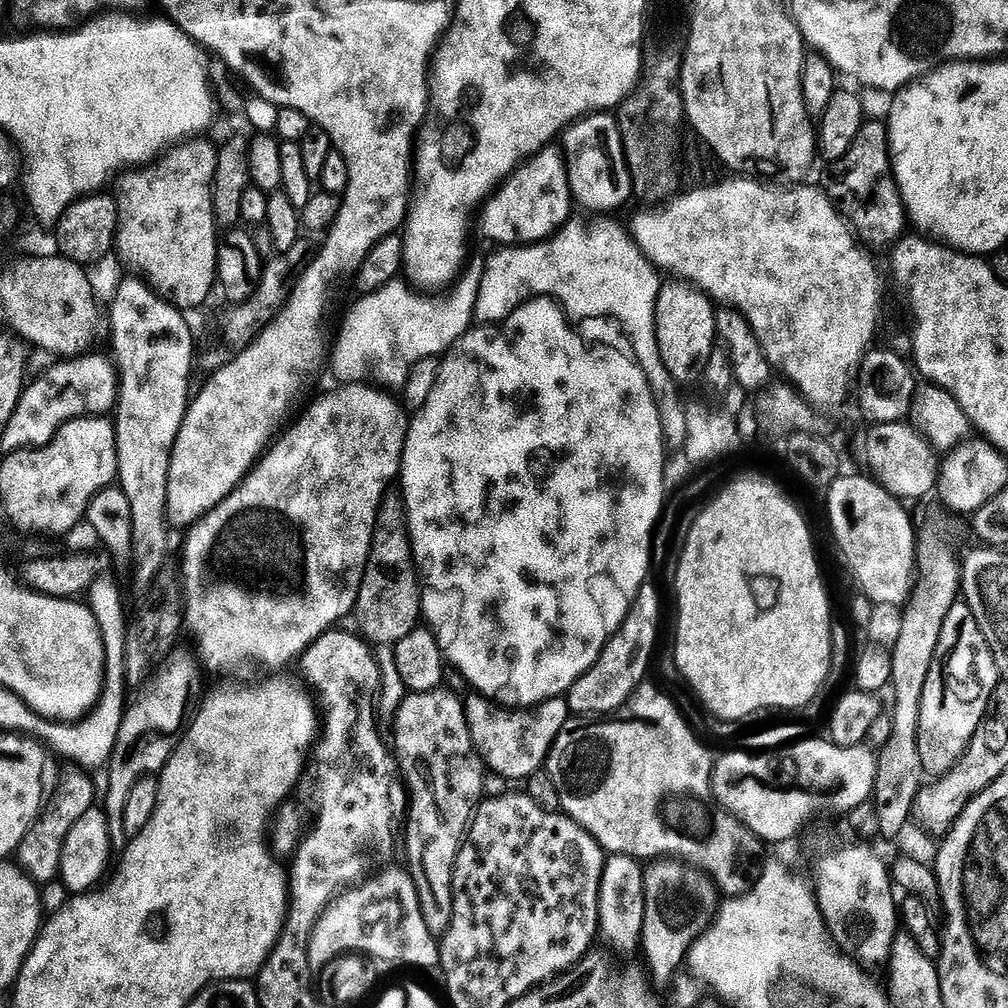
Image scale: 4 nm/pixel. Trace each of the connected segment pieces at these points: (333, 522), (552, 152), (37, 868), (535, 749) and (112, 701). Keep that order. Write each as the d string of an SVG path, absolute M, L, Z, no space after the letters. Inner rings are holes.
M363 382L357 384L345 384L336 386L333 392L325 394L321 400L316 400L304 412L304 417L285 434L277 439L259 459L252 471L248 473L243 481L224 500L232 504L232 512L236 508L281 508L288 512L288 516L296 516L300 524L304 524L304 532L308 532L308 608L316 608L316 600L320 600L320 612L329 612L333 618L339 616L353 615L356 603L360 597L360 587L364 581L364 571L370 558L372 539L374 538L374 526L378 518L380 503L384 501L384 495L393 487L394 481L400 474L400 463L404 453L404 443L408 437L408 425L410 423L409 413L404 413L404 408L395 400L391 391L382 387L373 386L371 383Z
M556 146L543 148L534 159L525 161L517 168L487 204L484 210L484 232L490 239L497 240L497 245L538 244L556 235L574 215L568 166L563 151ZM536 163L540 163L540 176L532 180Z
M84 770L68 772L56 784L56 789L51 789L46 803L39 818L32 824L28 836L22 838L18 849L19 867L35 880L37 885L43 886L51 880L57 879L60 874L60 863L62 862L62 846L66 846L66 834L74 827L74 822L86 814L96 803L96 784L91 780L89 773Z
M472 694L464 700L464 713L470 730L470 738L476 747L476 753L484 761L489 773L497 772L504 780L524 780L527 776L534 775L539 768L541 771L545 767L548 752L552 748L553 742L556 741L558 734L570 718L568 702L564 698L545 700L543 704L538 704L531 710L517 710L505 708L486 699L485 696Z
M108 566L99 567L96 576L86 591L86 602L99 624L103 634L105 656L104 686L101 688L100 699L88 715L74 723L48 720L48 728L56 728L56 740L48 742L48 736L42 736L39 742L47 749L70 760L80 762L83 769L93 770L102 767L112 757L116 737L119 734L124 715L120 713L120 704L128 702L128 685L125 676L125 640L128 618L124 616L122 588L113 569ZM98 736L104 736L100 738Z

